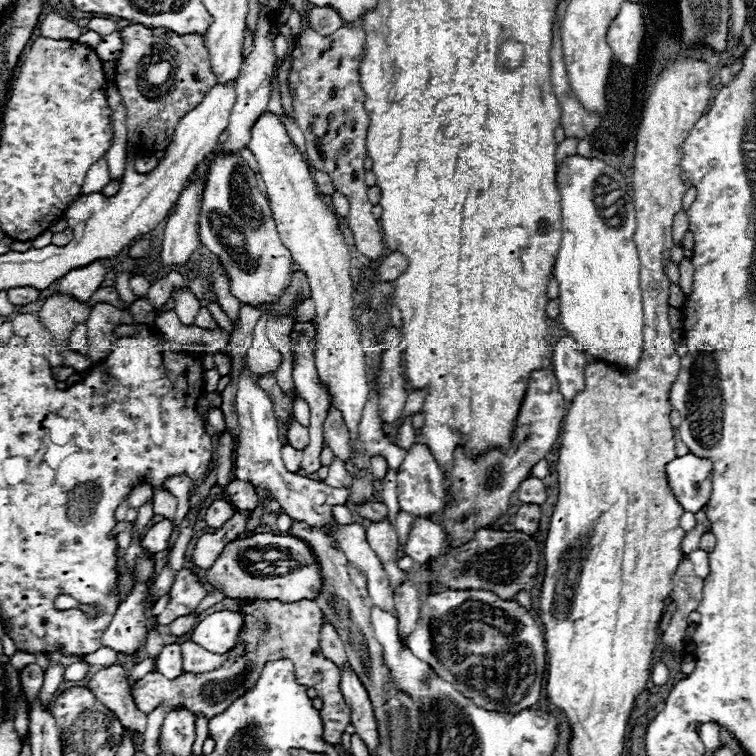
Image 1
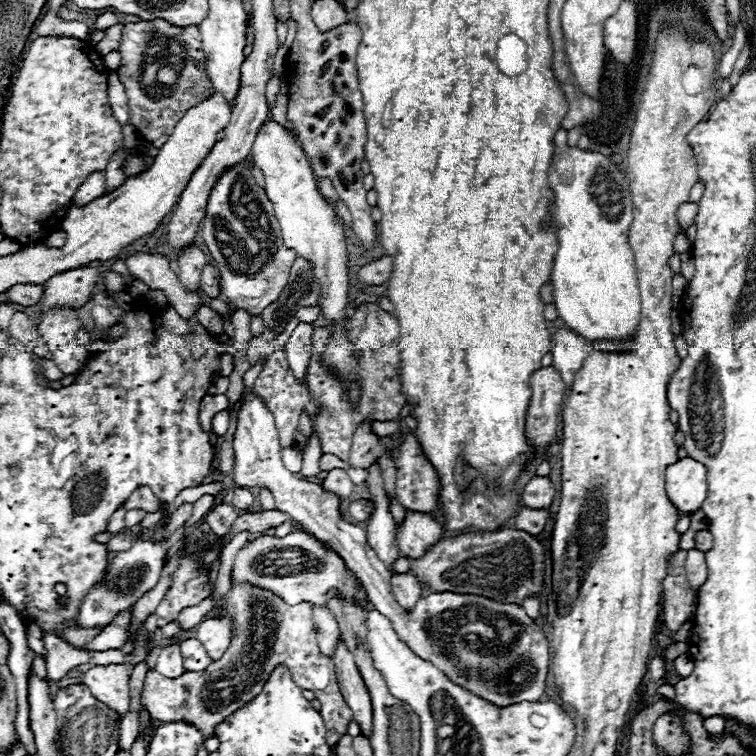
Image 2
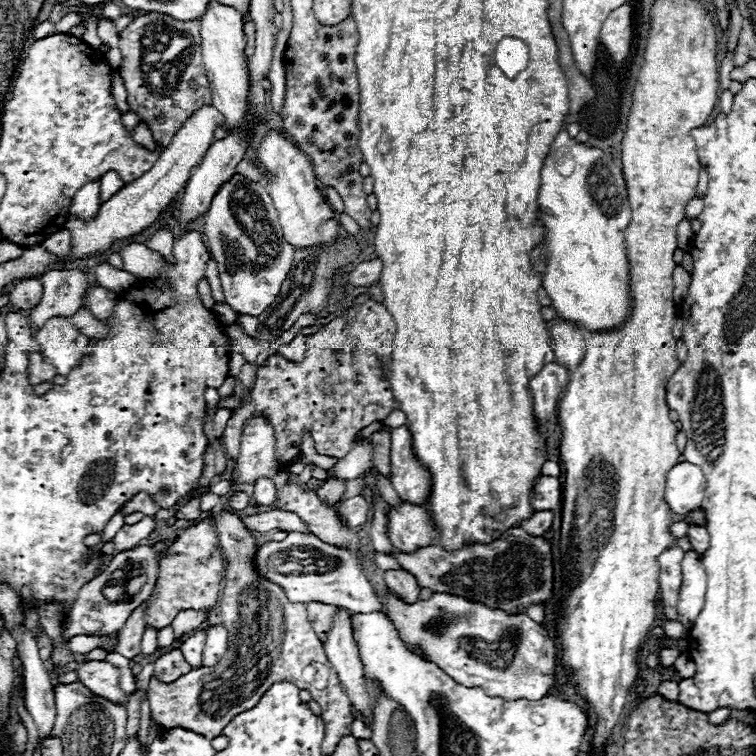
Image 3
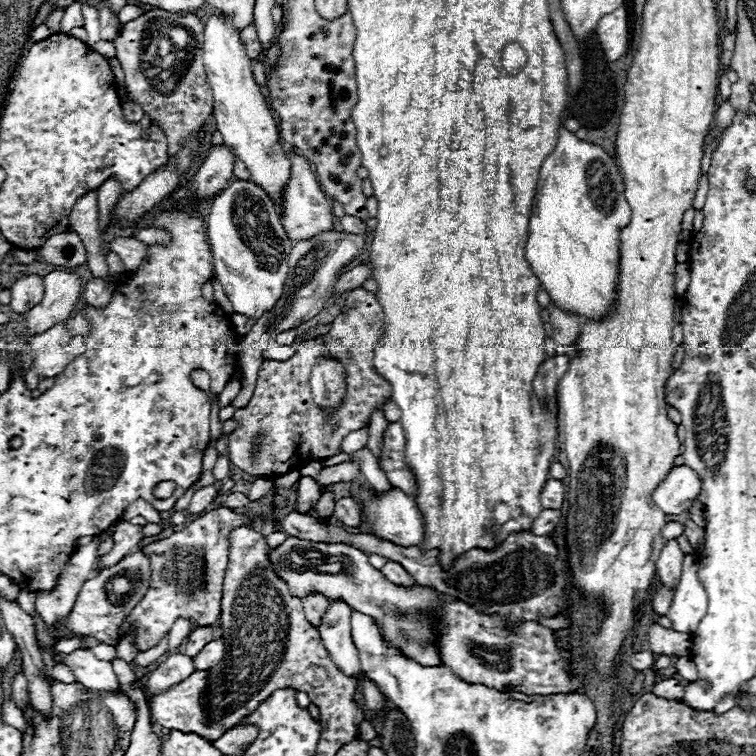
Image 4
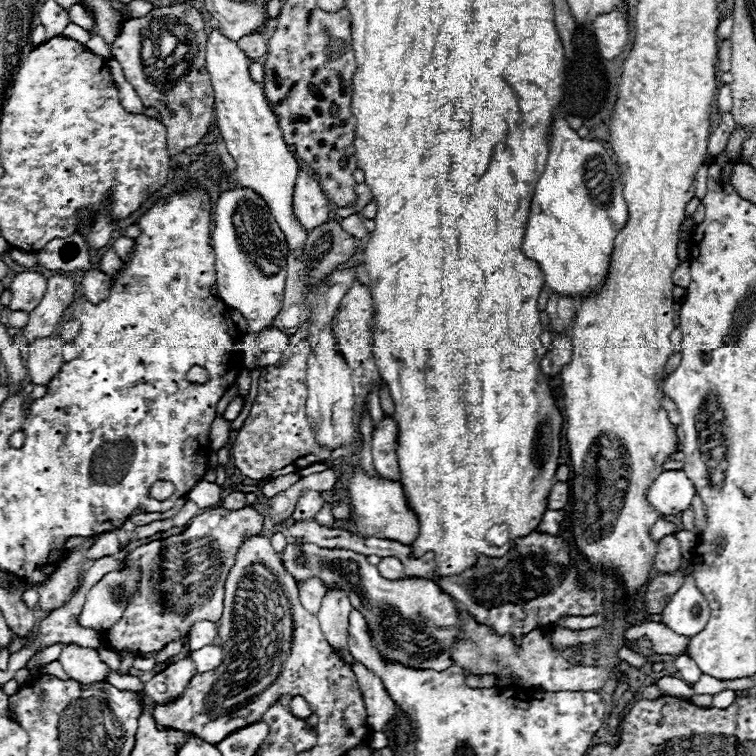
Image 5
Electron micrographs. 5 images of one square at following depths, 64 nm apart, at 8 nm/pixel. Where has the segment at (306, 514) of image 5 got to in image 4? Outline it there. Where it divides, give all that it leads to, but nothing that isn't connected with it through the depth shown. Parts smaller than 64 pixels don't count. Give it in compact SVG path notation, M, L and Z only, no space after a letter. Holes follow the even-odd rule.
M302 476L298 480L298 500L296 500L294 508L304 514L310 508L310 502L316 502L320 498L320 490L322 490L322 486L316 484L314 478Z

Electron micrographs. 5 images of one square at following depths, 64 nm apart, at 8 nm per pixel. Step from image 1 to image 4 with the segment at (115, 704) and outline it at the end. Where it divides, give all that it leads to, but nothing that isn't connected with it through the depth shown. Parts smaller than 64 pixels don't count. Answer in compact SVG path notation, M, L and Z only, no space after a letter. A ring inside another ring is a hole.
M74 650L66 656L64 664L72 668L76 682L80 682L84 688L100 692L118 692L118 678L112 670L112 664L94 658L90 650Z

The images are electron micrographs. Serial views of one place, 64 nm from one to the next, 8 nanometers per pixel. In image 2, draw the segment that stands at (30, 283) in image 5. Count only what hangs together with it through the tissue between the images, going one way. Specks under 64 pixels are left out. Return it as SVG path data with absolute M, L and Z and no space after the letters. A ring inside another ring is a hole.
M16 284L12 286L6 294L8 294L8 300L14 302L14 304L20 304L20 306L34 306L40 302L42 298L42 286L36 286L36 284Z

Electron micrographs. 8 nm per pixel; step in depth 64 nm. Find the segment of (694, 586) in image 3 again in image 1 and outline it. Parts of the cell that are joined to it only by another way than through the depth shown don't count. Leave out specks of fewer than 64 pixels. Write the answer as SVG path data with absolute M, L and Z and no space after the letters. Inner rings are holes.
M694 550L692 554L688 554L688 558L690 558L690 562L694 564L696 576L706 578L706 576L708 576L708 552L704 552L704 550Z

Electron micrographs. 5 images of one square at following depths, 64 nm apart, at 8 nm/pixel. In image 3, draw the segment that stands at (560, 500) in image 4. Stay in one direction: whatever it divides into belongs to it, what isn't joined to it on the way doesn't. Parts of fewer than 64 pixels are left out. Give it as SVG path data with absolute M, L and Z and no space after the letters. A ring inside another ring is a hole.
M540 476L530 492L530 504L534 510L550 508L556 510L560 506L560 482L554 476Z

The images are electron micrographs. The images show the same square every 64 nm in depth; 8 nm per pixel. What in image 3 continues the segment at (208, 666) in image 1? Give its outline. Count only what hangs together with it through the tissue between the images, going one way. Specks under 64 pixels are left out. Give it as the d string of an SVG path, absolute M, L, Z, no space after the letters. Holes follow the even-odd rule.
M202 630L194 632L190 638L186 638L180 644L180 652L182 656L186 656L186 662L192 668L200 668L202 666L202 650L204 650L204 642L206 642L206 634Z

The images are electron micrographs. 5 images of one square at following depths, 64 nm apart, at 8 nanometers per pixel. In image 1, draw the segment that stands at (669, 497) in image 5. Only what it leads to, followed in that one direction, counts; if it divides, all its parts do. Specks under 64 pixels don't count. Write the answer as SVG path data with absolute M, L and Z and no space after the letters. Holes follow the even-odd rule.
M694 454L676 456L670 460L670 464L666 464L666 476L684 510L696 514L708 504L714 476L714 466L710 460L698 458Z

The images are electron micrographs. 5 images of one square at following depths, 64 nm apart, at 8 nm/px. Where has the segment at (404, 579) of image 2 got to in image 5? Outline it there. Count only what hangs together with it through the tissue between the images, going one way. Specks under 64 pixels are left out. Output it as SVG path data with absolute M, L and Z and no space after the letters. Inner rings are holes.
M382 558L382 562L378 564L378 572L382 572L382 576L386 576L388 580L406 578L404 564L398 558Z

